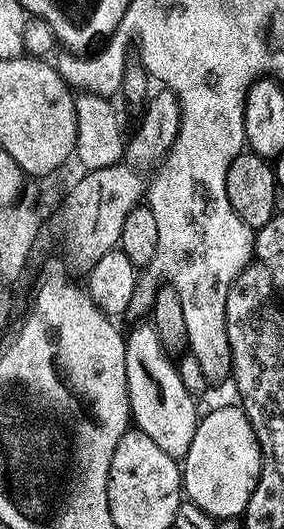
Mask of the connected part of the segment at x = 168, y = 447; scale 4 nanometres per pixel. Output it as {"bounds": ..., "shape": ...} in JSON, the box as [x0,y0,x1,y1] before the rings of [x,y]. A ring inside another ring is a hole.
{"bounds":[125,323,201,461],"shape":[[[151,323],[139,326],[126,336],[125,367],[134,428],[141,430],[161,451],[181,461],[188,454],[193,435],[199,426],[201,409],[195,406],[195,397],[187,390],[181,374],[163,350],[157,331]]]}

